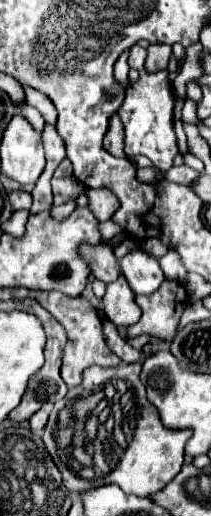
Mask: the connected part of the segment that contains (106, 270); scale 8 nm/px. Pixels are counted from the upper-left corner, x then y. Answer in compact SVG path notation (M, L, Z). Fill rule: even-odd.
M104 242L98 244L96 248L80 248L80 252L84 256L88 256L88 264L92 268L92 274L102 280L104 284L110 284L114 282L118 276L120 276L120 266L118 266L118 260L112 252L112 248L108 248Z

